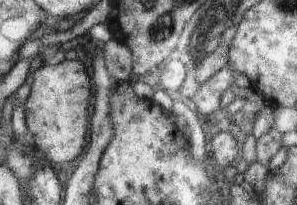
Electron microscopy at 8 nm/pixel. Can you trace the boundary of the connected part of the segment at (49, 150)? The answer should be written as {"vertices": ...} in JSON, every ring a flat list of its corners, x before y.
{"vertices":[[64,60,56,66,36,64,33,68,34,84,24,103,25,122,35,146,55,165,72,162,86,144,88,132,88,96,92,86,80,61]]}

